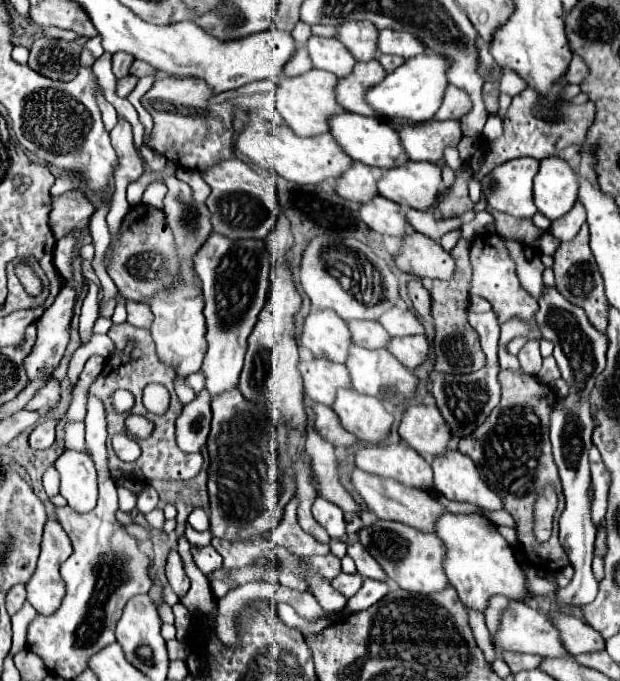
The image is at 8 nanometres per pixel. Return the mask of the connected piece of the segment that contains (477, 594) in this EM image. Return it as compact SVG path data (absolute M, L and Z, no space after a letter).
M444 513L434 523L436 537L444 543L444 573L450 585L458 591L464 605L484 611L492 595L506 595L512 601L526 599L530 593L526 589L526 577L520 569L512 547L498 533L498 529L482 515L454 515Z

